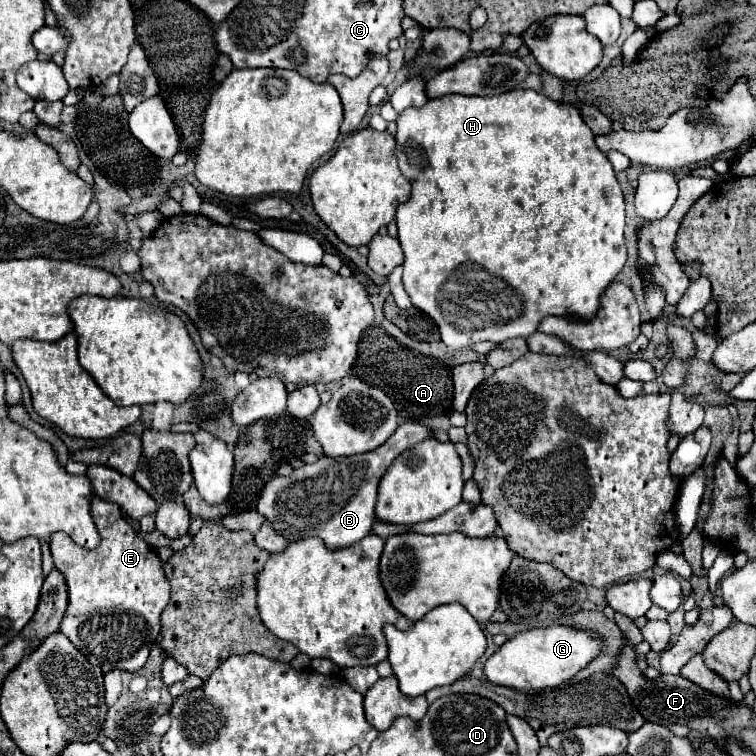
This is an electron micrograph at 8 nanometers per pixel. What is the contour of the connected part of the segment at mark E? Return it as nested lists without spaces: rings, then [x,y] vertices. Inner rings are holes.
[[[97,495],[91,497],[91,515],[95,521],[95,527],[101,535],[99,547],[85,551],[79,547],[71,537],[65,533],[53,533],[49,539],[49,549],[53,555],[55,569],[65,577],[67,591],[69,591],[69,607],[61,621],[59,631],[95,665],[101,665],[103,673],[109,673],[111,669],[121,671],[139,671],[151,651],[151,645],[159,637],[161,625],[159,615],[169,603],[169,581],[163,573],[161,561],[153,547],[145,543],[131,527],[131,523],[123,517],[119,505],[109,503]]]

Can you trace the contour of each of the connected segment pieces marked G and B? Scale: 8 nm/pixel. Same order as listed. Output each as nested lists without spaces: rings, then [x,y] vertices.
[[[563,625],[531,629],[517,633],[513,639],[505,641],[485,661],[483,673],[493,685],[503,685],[519,691],[559,687],[561,683],[569,681],[577,671],[585,669],[601,653],[601,645],[601,639],[591,631],[581,631]]]
[[[403,421],[397,431],[377,449],[351,457],[319,457],[311,465],[293,469],[291,475],[271,475],[261,491],[257,511],[271,523],[271,527],[287,541],[299,541],[307,537],[321,537],[325,547],[335,551],[349,547],[369,535],[375,523],[375,499],[379,477],[387,471],[387,465],[403,453],[407,447],[429,437],[431,431],[425,425]]]

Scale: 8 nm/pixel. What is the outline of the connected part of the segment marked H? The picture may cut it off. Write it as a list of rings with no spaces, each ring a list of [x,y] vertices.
[[[531,89],[509,91],[503,95],[481,97],[449,94],[441,99],[429,99],[423,107],[411,107],[397,119],[397,159],[405,177],[413,183],[413,195],[397,211],[399,243],[405,253],[403,285],[413,305],[425,311],[439,327],[441,341],[451,349],[465,349],[477,341],[501,343],[511,337],[529,337],[537,331],[543,317],[573,317],[591,321],[599,307],[601,295],[615,281],[627,261],[625,247],[625,205],[623,193],[615,179],[613,167],[603,151],[595,145],[595,135],[585,125],[577,107],[545,99]]]

